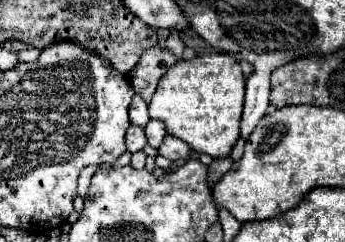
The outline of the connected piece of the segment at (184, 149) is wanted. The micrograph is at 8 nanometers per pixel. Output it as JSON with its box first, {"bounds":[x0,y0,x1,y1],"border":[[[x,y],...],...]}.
{"bounds":[157,136,191,160],"border":[[[165,136],[165,140],[163,140],[161,146],[157,148],[157,152],[159,152],[161,156],[169,158],[169,160],[181,160],[181,158],[189,158],[191,148],[189,148],[185,142],[181,142],[181,140],[173,138],[173,136]]]}

